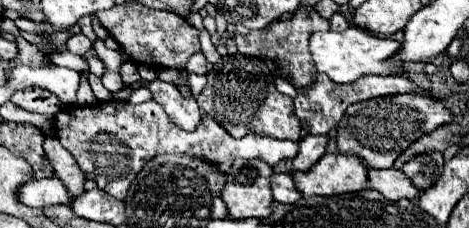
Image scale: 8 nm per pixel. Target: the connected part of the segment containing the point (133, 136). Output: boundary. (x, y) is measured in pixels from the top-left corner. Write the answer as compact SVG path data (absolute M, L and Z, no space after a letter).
M118 100L92 106L66 106L56 114L54 130L60 144L76 158L78 166L84 170L86 178L96 180L100 190L120 200L126 198L134 174L138 174L138 170L146 164L142 160L150 160L156 154L186 152L200 156L216 164L220 170L228 172L236 158L260 158L270 166L276 166L284 158L294 158L294 152L298 152L298 144L292 140L274 140L260 134L246 134L244 138L236 140L208 116L202 118L198 130L184 132L168 120L164 108L154 100L136 106Z

